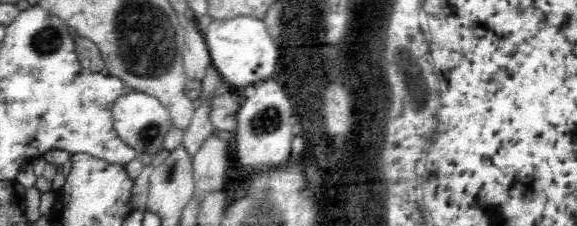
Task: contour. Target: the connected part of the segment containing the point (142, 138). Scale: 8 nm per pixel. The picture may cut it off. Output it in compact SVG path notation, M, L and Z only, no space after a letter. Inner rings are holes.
M128 90L122 97L116 99L112 115L113 129L116 130L118 137L126 142L126 145L133 146L139 156L148 153L154 157L155 153L163 149L162 141L173 127L171 114L161 105L161 101L136 90Z

